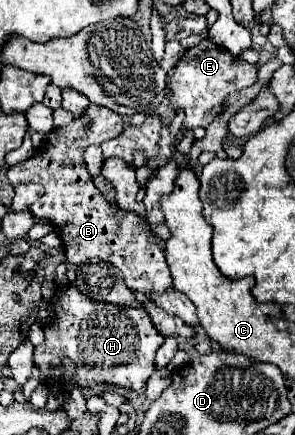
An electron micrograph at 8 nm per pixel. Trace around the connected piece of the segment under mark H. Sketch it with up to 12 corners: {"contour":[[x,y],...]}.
{"contour":[[52,296],[34,364],[80,390],[144,388],[164,336],[144,308]]}

